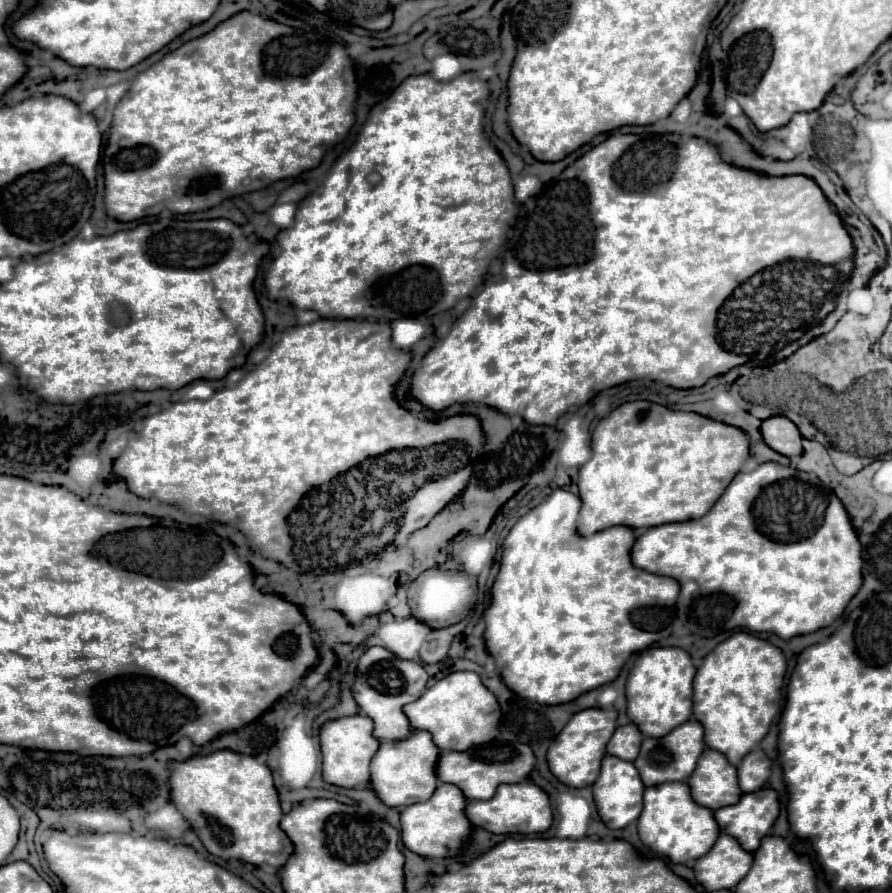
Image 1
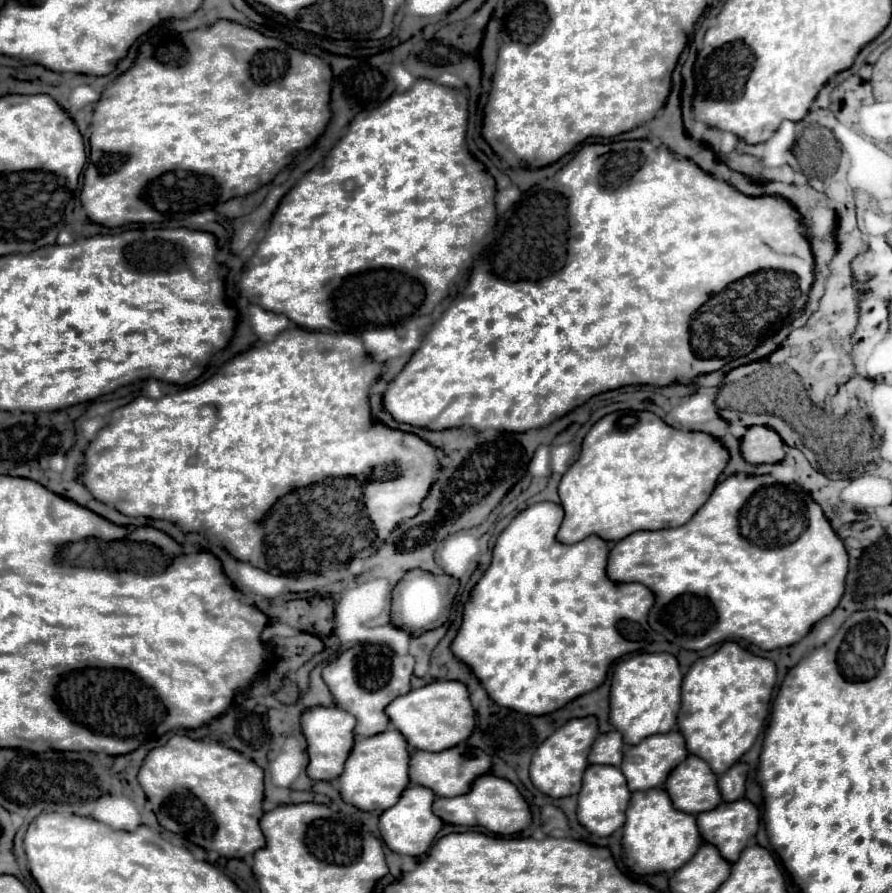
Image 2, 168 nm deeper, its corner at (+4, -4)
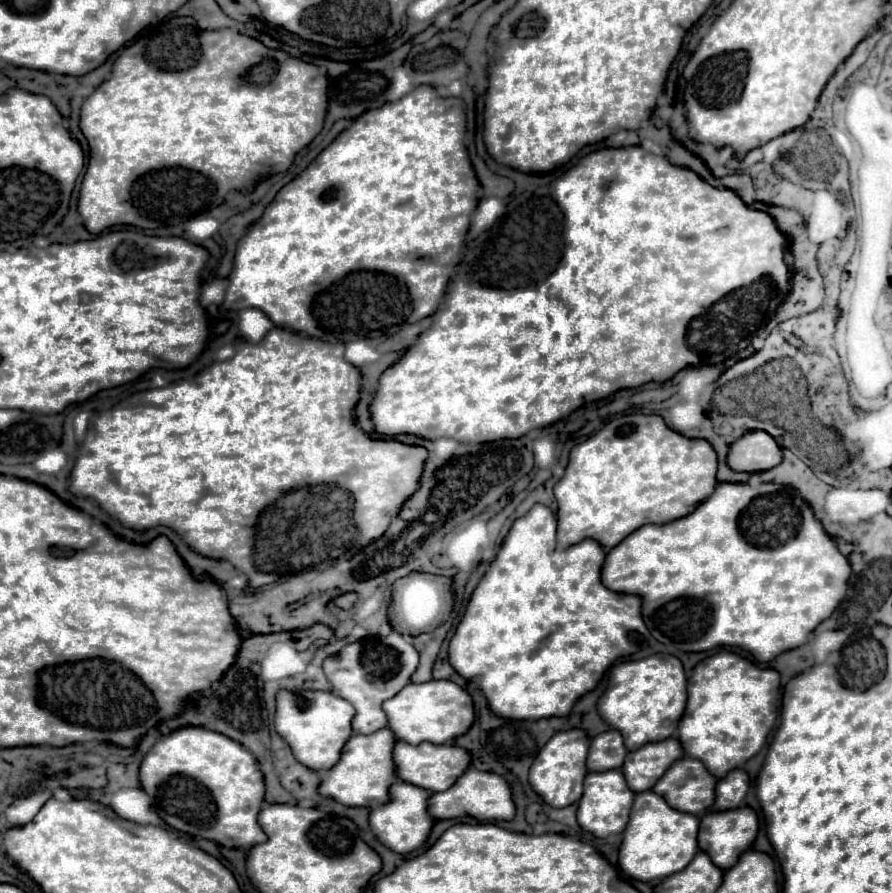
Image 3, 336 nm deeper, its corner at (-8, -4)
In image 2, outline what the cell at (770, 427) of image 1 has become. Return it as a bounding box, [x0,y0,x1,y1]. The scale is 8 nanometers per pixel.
[742,427,786,463]

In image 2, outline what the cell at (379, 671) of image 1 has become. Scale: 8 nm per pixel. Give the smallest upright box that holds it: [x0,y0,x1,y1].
[322,645,414,737]

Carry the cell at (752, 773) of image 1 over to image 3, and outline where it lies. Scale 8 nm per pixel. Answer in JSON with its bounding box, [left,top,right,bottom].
[710,769,748,811]

